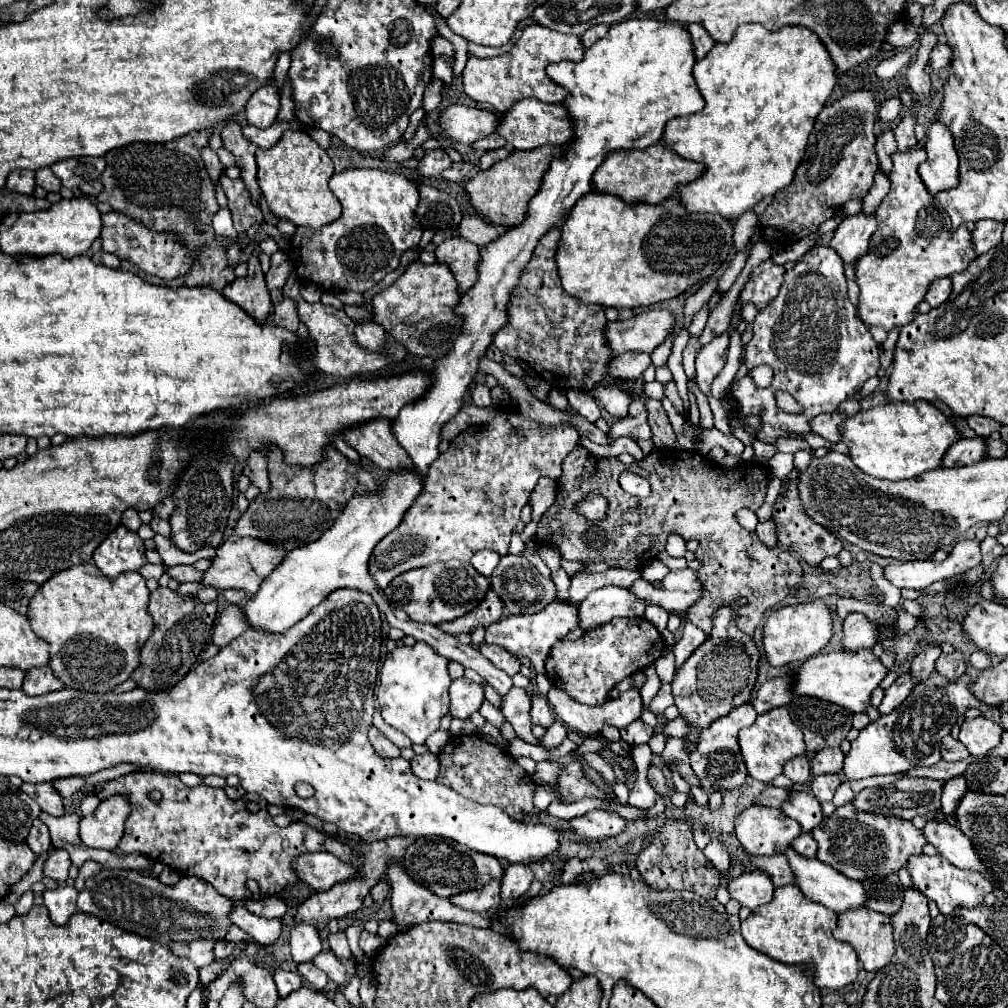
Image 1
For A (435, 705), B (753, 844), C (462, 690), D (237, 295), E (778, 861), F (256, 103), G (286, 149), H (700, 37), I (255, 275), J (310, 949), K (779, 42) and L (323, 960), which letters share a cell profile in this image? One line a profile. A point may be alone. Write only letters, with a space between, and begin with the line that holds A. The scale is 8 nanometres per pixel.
A
B
C
D I
E
F
G
H
J
K
L

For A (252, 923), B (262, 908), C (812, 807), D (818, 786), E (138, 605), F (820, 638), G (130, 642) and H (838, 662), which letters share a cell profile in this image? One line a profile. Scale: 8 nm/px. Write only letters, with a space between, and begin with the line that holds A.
A
B
C
D
E G
F
H

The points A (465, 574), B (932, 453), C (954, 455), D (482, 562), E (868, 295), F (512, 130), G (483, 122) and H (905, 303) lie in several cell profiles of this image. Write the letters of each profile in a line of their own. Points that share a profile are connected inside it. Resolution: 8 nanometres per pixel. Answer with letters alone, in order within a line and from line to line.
A
B
C
D
E H
F
G

